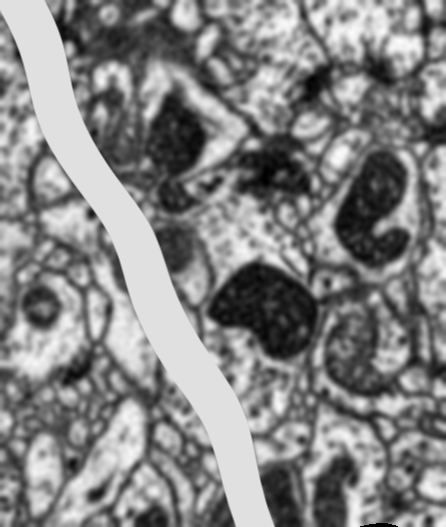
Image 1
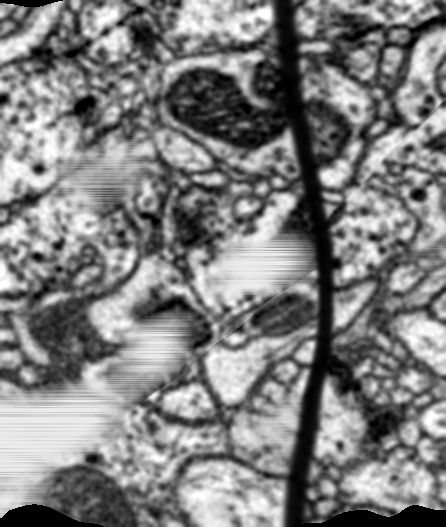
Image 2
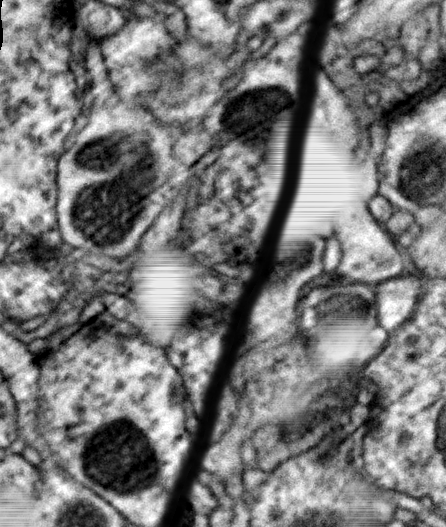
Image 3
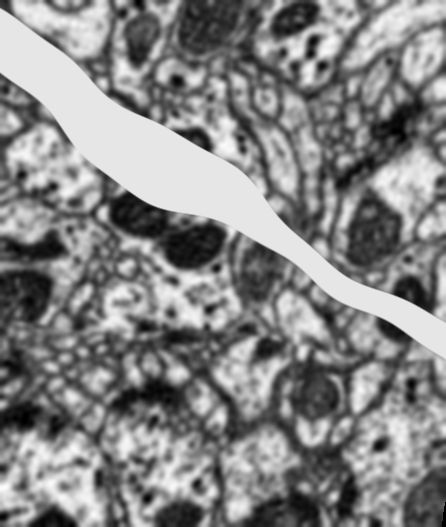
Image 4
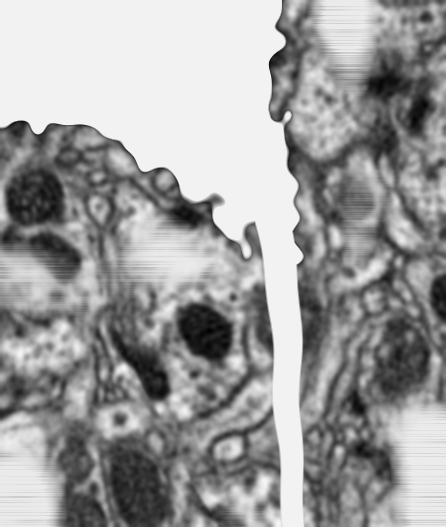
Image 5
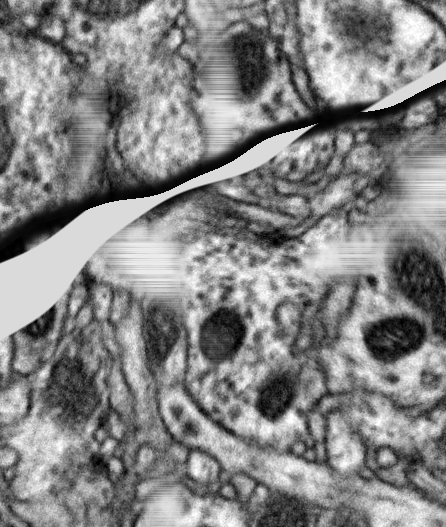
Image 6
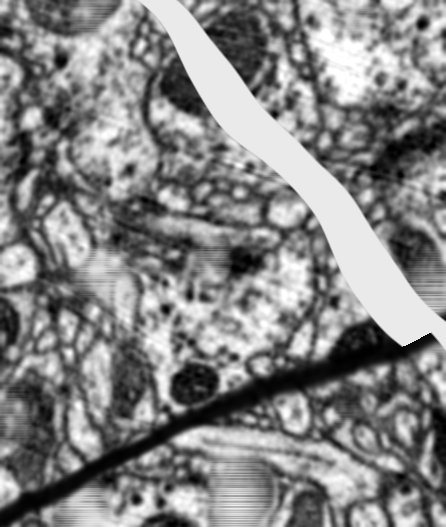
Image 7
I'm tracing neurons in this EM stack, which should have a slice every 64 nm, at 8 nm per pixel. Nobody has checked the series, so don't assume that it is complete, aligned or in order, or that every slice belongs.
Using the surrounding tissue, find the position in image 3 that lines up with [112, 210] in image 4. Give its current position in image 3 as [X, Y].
[226, 111]

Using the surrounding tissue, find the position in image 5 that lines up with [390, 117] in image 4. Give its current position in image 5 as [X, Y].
[372, 464]

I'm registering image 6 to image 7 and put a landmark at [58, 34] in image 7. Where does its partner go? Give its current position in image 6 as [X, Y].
[97, 23]

